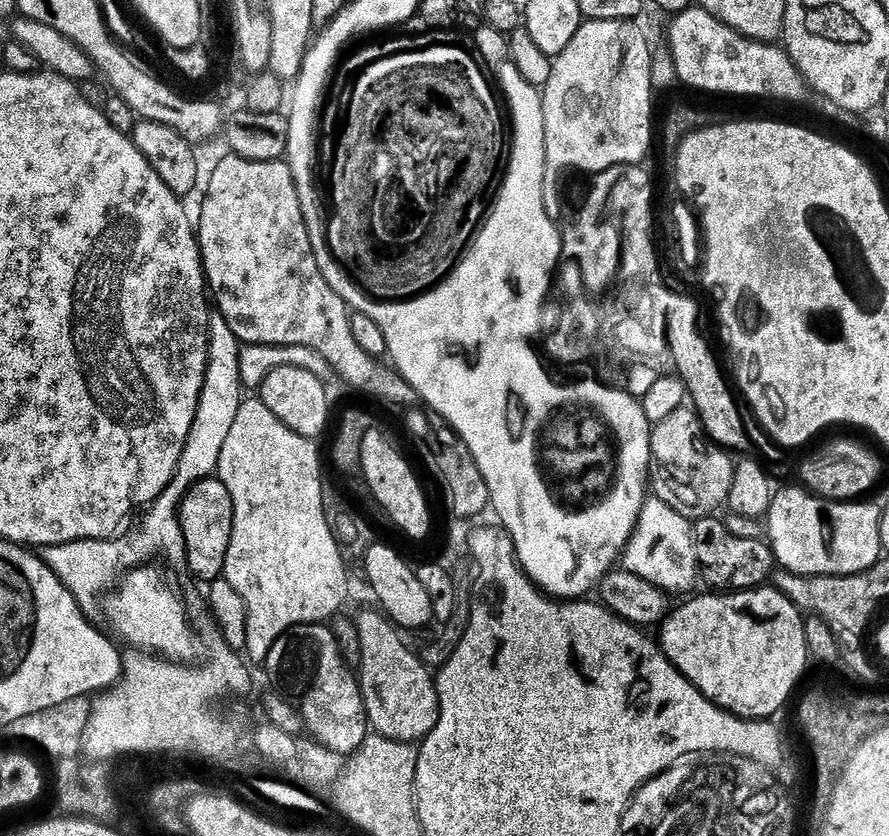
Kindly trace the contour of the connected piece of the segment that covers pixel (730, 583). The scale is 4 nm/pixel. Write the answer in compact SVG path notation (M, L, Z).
M723 519L716 520L713 524L708 524L700 533L694 536L694 553L699 564L698 572L704 575L704 580L712 590L747 590L758 588L765 583L764 580L773 573L774 557L771 547L763 539L751 540L750 538L735 537L727 528Z

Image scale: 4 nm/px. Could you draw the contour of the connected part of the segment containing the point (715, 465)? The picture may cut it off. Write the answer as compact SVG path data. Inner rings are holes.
M679 408L668 415L664 420L659 421L656 427L653 427L649 437L649 449L651 455L656 459L668 462L667 475L678 483L676 491L678 492L679 503L675 506L675 510L679 515L687 520L693 518L700 518L718 507L723 501L724 503L731 497L731 488L733 478L735 476L735 463L731 462L727 451L720 449L715 443L707 439L701 440L700 436L703 435L703 427L701 425L698 415L695 411Z

